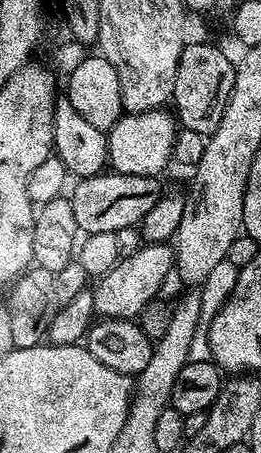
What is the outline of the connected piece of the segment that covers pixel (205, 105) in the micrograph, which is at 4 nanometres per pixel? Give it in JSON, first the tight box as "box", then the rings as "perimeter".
{"box":[172,43,235,135],"perimeter":[[[214,43],[190,45],[183,51],[179,57],[179,66],[176,67],[172,98],[173,112],[181,128],[209,135],[216,131],[216,127],[220,127],[220,119],[224,119],[224,107],[232,91],[235,68],[235,62],[229,61]]]}

